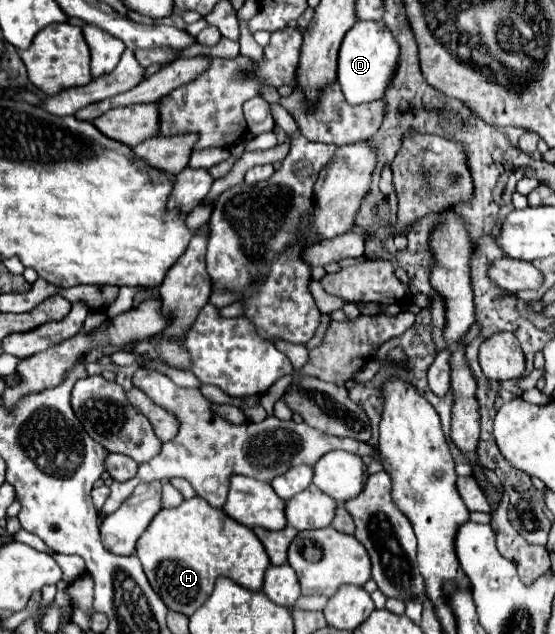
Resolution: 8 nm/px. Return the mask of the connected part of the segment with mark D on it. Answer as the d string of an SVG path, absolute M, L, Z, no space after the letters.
M362 20L362 22L356 22L344 36L344 42L338 54L336 78L350 104L372 102L372 100L384 98L388 86L392 84L392 78L396 76L398 64L400 64L400 46L394 40L394 36L386 30L386 26L382 22Z

